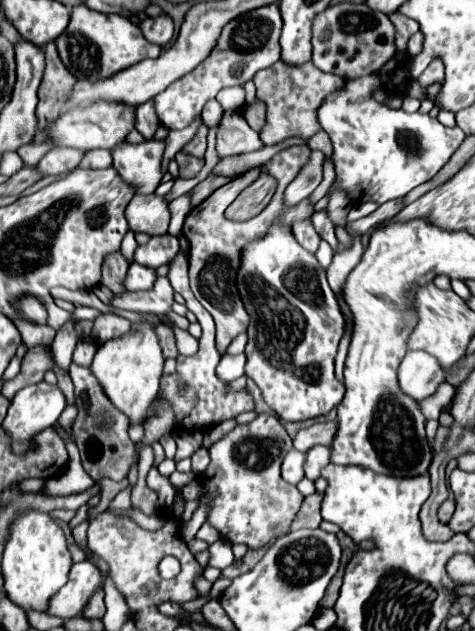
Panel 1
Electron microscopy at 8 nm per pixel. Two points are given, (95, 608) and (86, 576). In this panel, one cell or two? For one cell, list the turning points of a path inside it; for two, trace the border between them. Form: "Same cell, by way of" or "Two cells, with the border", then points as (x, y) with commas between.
Two cells, with the border (82, 615), (83, 609), (91, 595), (95, 593), (95, 589), (101, 584), (100, 573)

